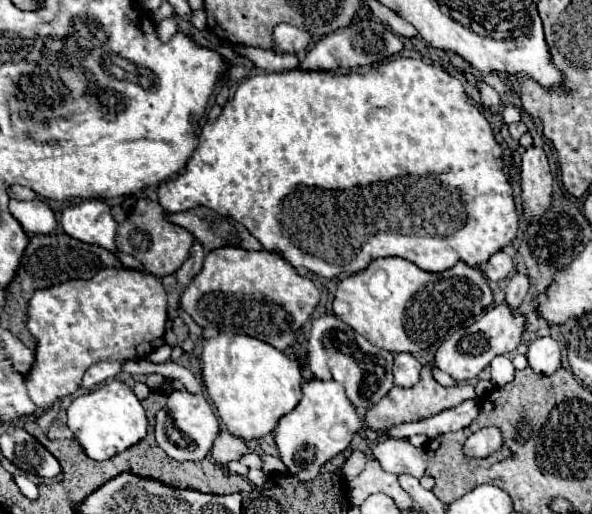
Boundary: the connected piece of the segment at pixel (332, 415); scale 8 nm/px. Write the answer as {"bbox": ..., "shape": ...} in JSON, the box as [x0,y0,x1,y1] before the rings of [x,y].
{"bbox":[275,380,363,482],"shape":[[[309,380],[303,384],[303,398],[293,412],[281,418],[275,430],[275,442],[281,460],[287,464],[289,474],[295,474],[301,482],[307,482],[319,474],[319,468],[343,452],[353,435],[363,430],[363,420],[359,418],[355,406],[351,406],[343,386],[335,380]]]}

